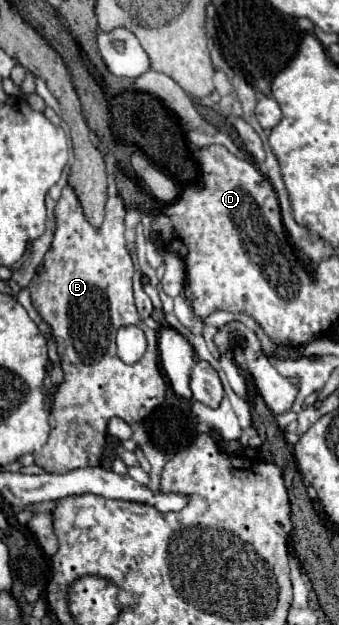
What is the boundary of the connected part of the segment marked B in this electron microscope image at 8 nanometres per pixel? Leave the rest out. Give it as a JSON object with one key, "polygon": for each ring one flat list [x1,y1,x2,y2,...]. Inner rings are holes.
{"polygon":[[66,185,54,209,54,215,56,215,56,231,54,231,54,241,44,255,44,271,30,281,28,289,34,309,50,325,52,335,56,339,64,381,58,385,50,409,50,427,52,427,50,439,40,451,34,451,32,455,34,455,34,465,42,467,46,473,68,473,77,468,101,465,106,447,108,421,112,417,120,417,132,425,152,415,152,411,164,403,166,381,160,373,156,331,150,329,138,317,134,305,134,295,132,295,134,267,124,239,126,209,122,199,120,197,108,199,106,219,100,229,94,229,86,221,74,189],[122,325,138,325,146,335,147,351,134,365,127,365,116,355,116,343,114,343,116,337,112,329,120,329]]}

